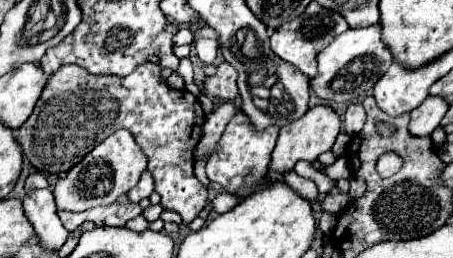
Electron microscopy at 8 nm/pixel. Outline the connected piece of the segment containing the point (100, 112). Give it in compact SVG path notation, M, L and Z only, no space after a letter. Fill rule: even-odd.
M152 62L140 64L140 68L136 68L136 72L130 72L128 76L92 76L88 70L80 66L62 66L56 74L50 76L34 112L18 128L16 140L22 144L24 156L30 160L32 166L50 174L64 174L112 132L126 128L134 134L136 142L148 156L147 169L153 175L154 190L162 196L162 206L166 210L178 212L184 224L190 224L208 200L208 192L204 184L194 176L192 170L194 150L200 142L200 132L206 116L196 96L192 96L188 90L170 88L162 80L164 80L162 68Z

